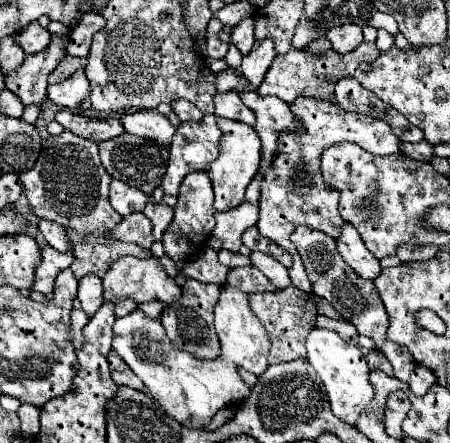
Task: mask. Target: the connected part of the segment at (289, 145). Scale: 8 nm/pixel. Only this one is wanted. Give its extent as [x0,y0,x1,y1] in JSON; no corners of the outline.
[257,97,399,291]

